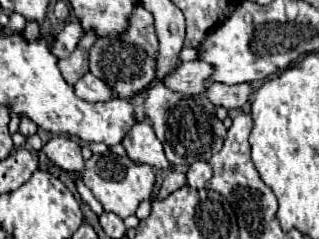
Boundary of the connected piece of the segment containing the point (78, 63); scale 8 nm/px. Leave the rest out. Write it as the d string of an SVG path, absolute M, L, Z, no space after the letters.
M84 33L78 47L76 47L76 51L70 57L58 61L62 77L68 85L76 85L76 81L88 71L88 51L94 45L94 41L96 39L92 37L92 33Z

